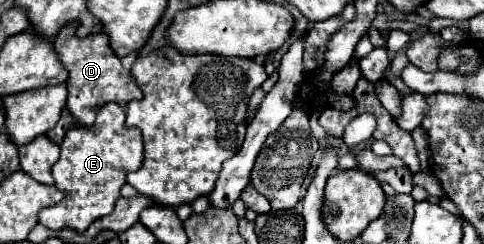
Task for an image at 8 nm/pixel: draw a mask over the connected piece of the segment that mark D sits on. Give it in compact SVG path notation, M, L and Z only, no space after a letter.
M66 25L54 37L54 47L56 47L60 61L64 63L64 67L70 73L68 81L66 81L66 85L68 85L68 109L78 119L80 125L92 125L100 107L110 103L110 101L128 103L132 99L142 97L142 89L136 85L130 71L126 71L122 67L120 59L116 57L116 53L112 53L112 47L110 47L106 33L98 31L98 33L92 33L84 39L80 39L76 35L76 25Z

